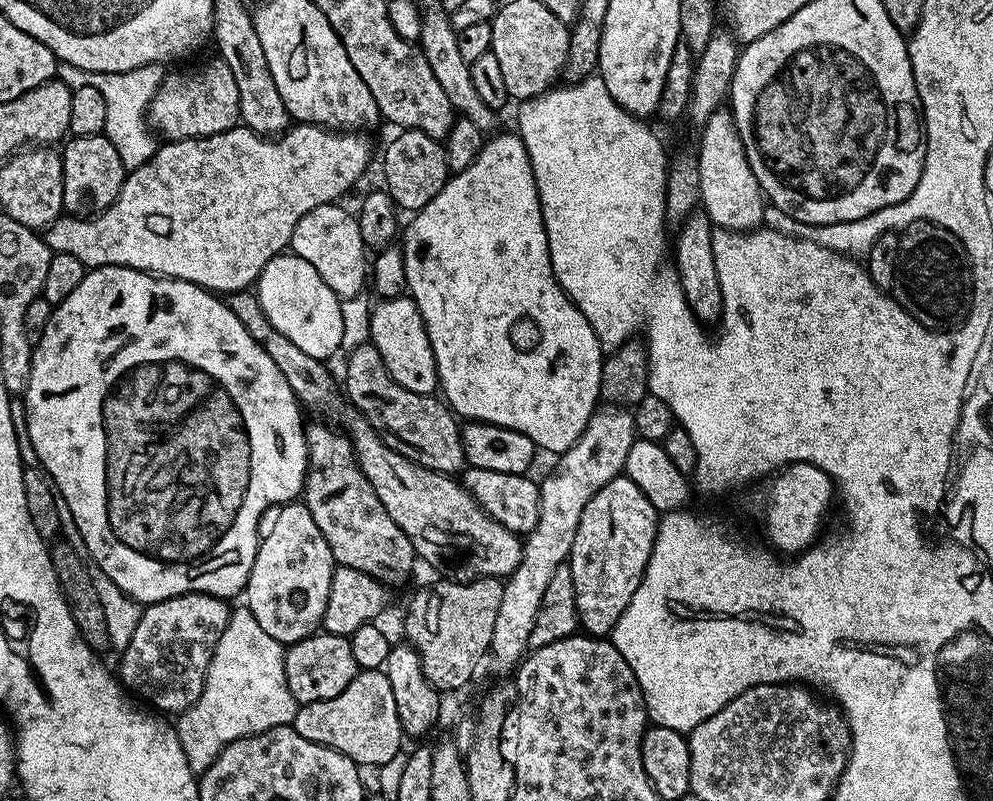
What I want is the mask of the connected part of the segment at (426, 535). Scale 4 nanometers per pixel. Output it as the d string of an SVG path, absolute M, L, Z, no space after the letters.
M252 290L234 292L227 297L228 309L246 326L246 330L274 358L274 366L290 382L296 399L305 409L313 408L324 412L323 419L331 422L337 429L352 441L356 451L356 464L366 474L378 502L386 506L386 514L398 522L398 530L410 538L417 557L421 561L436 560L443 548L457 548L460 552L469 552L474 559L480 560L476 568L481 577L494 576L507 578L520 565L524 553L521 537L515 532L506 530L468 493L459 479L447 472L435 472L402 454L390 450L376 428L368 419L348 402L341 385L328 373L328 364L318 358L312 358L305 351L298 349L270 324L263 313L257 293Z

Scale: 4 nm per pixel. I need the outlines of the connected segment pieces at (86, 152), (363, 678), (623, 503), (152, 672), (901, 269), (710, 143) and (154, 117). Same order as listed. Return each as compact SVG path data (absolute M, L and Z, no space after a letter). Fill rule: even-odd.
M103 134L77 136L62 148L64 161L64 212L73 216L91 218L109 208L118 198L124 184L126 169L118 158L118 150ZM69 143L69 144L68 144ZM68 144L68 145L67 145Z
M383 670L357 671L338 698L299 705L294 727L302 738L346 754L357 766L381 766L402 750L400 743L406 740L394 702L394 686L390 686L390 678L386 678Z
M628 474L615 476L586 502L578 534L574 534L570 563L580 628L587 635L607 637L630 606L654 550L657 523L657 508Z
M187 592L147 605L134 636L119 657L118 676L125 689L141 701L149 700L160 714L181 714L194 706L203 692L215 647L226 630L230 608L224 604L227 603L218 596Z
M930 220L914 222L899 237L894 298L927 328L951 330L963 324L970 307L972 273L960 239Z
M731 111L714 113L699 132L700 204L708 219L716 228L728 228L731 232L750 232L761 227L766 220L766 197L758 178L754 178L754 170L750 170L746 146L742 146Z
M214 58L209 64L200 64L197 68L186 69L185 72L169 71L165 75L164 81L160 83L155 98L148 104L146 120L161 137L164 135L163 139L168 142L213 136L237 127L240 120L238 85L234 82L234 75L231 74L230 66L221 58Z

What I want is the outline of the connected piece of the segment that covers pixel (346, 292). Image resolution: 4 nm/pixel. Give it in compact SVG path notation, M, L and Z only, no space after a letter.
M339 203L323 204L310 210L310 214L303 216L298 226L294 226L290 248L318 270L323 282L330 286L334 294L347 298L361 295L365 291L370 268L366 260L364 264L366 249L356 216L340 207Z

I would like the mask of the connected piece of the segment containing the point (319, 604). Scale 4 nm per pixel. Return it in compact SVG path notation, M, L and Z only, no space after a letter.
M289 502L277 512L280 513L273 518L268 532L266 528L256 549L246 589L246 607L252 611L254 618L258 618L258 626L262 626L262 630L266 630L270 638L287 646L305 640L321 627L330 594L334 561L326 538L322 538L322 530L318 530L318 522L314 522L306 505L302 502Z

